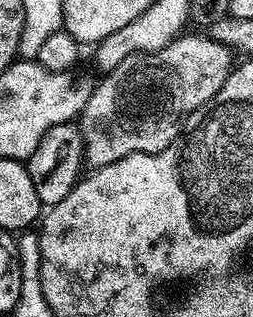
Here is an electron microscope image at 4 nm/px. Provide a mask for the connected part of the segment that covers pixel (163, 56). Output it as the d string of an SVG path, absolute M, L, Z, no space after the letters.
M182 33L158 51L127 56L118 67L104 75L102 82L98 81L94 85L91 96L79 115L79 129L85 139L85 154L90 167L106 166L115 160L123 160L123 156L154 154L167 148L176 138L181 137L186 125L185 117L193 113L196 115L213 99L215 92L223 88L231 69L230 47L216 37L208 38L205 35L208 33L189 33Z

